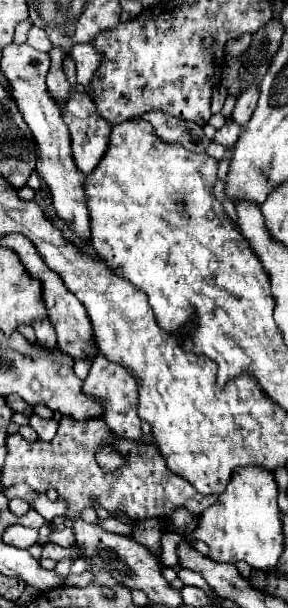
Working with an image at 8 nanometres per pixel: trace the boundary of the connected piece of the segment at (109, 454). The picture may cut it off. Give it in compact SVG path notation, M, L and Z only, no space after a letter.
M103 445L97 451L97 461L99 461L101 469L105 469L105 471L113 471L113 469L117 469L117 467L123 465L123 459L109 445Z

